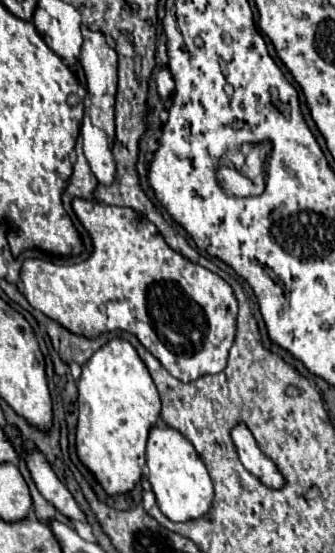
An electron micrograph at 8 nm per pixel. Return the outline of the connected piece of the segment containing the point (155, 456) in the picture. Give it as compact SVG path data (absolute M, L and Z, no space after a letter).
M154 426L150 430L146 448L146 466L148 466L148 480L152 484L160 512L168 520L188 522L208 514L214 500L212 480L194 446L178 430L168 426Z

